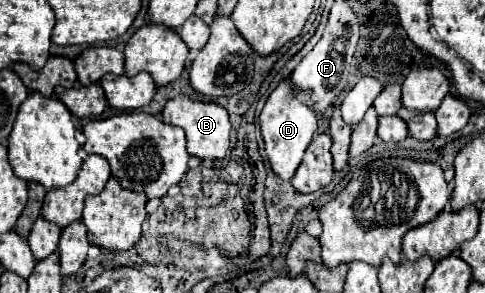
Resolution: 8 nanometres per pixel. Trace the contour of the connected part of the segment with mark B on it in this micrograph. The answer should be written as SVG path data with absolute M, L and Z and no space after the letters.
M174 97L166 103L162 111L162 121L182 127L186 131L188 147L186 151L202 161L220 161L226 157L228 151L228 133L230 133L230 121L224 107L216 103L204 103L204 101L192 101L188 97Z

